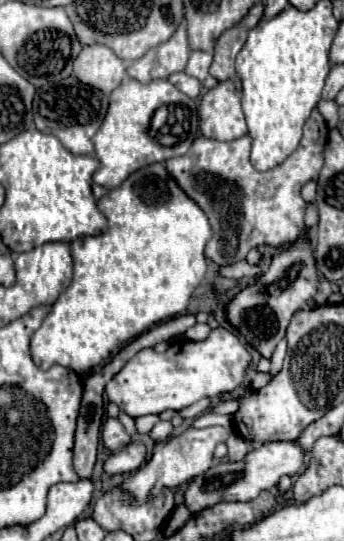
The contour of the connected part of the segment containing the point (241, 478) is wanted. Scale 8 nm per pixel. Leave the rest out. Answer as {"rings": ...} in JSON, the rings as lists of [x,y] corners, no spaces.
{"rings":[[[267,442],[257,450],[251,450],[241,462],[219,462],[209,468],[203,476],[193,478],[183,494],[183,504],[191,514],[211,508],[219,502],[249,502],[259,496],[261,490],[271,490],[277,486],[281,476],[293,476],[303,464],[303,450],[295,442]]]}

